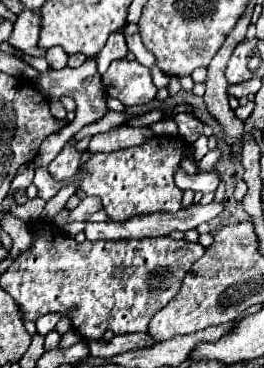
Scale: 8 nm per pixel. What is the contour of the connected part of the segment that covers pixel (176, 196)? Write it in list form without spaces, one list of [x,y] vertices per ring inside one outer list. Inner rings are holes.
[[[151,137],[137,147],[127,147],[111,153],[91,153],[89,161],[77,171],[77,175],[73,179],[65,179],[65,183],[55,183],[47,169],[35,169],[33,185],[37,185],[39,197],[47,201],[61,187],[77,181],[77,187],[81,191],[103,199],[103,209],[113,221],[125,221],[141,213],[179,211],[183,191],[175,185],[175,171],[181,167],[185,153],[187,143],[183,137]]]

